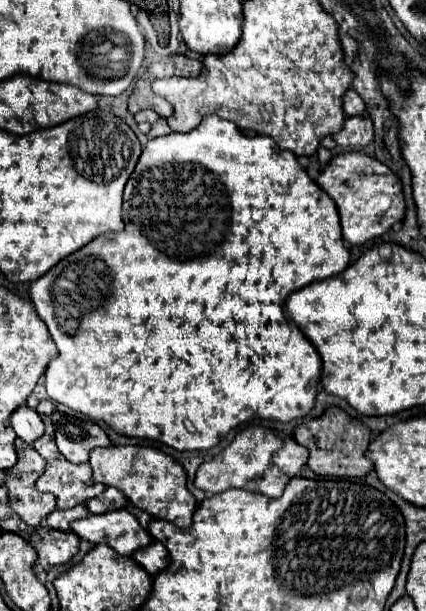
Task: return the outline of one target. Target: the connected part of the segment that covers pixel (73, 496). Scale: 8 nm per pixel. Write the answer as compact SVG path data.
M47 426L45 434L33 442L33 448L47 460L45 472L37 480L37 490L51 492L57 496L57 508L67 510L77 504L85 504L85 488L91 480L89 464L71 464L65 460L55 446L53 428Z

